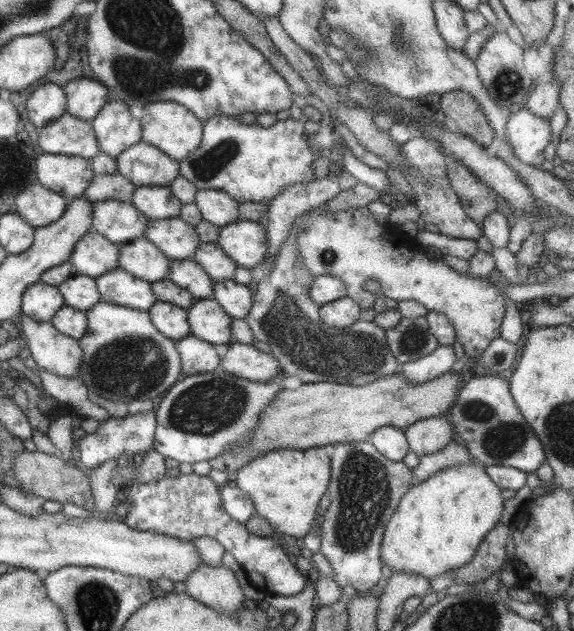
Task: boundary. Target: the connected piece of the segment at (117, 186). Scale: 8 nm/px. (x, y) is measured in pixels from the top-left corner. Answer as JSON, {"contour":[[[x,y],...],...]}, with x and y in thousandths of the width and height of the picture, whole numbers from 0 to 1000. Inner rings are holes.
{"contour":[[[200,271],[186,277],[164,277],[143,311],[145,315],[164,320],[190,315],[228,320],[235,298],[237,293]]]}

